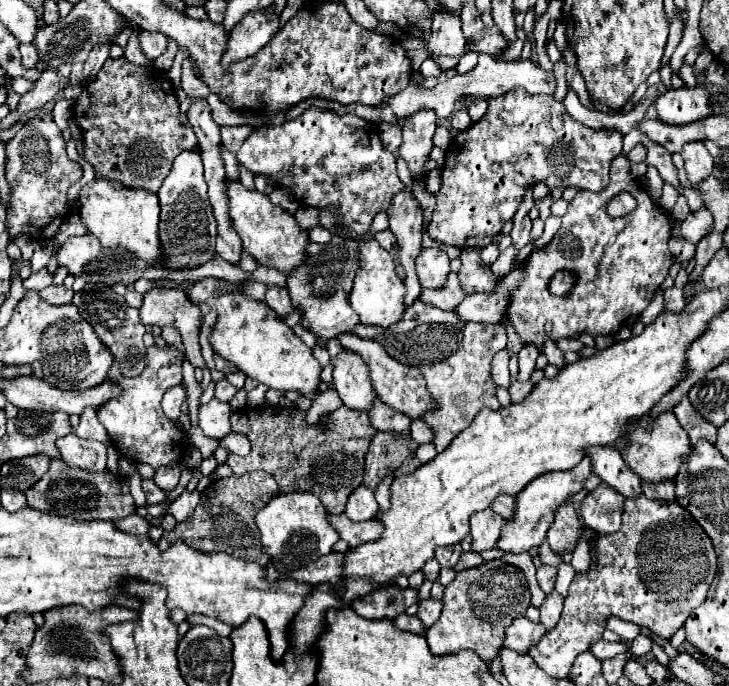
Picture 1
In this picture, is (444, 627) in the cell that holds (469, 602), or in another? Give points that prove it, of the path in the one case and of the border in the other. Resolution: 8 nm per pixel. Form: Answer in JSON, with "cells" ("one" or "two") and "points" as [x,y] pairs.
{"cells":"one","points":[[448,627]]}

